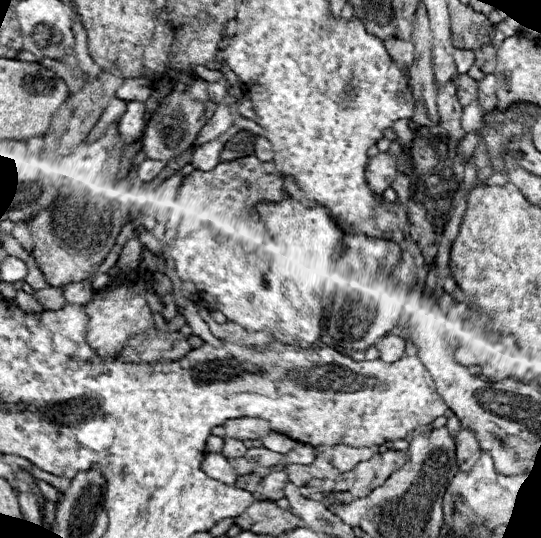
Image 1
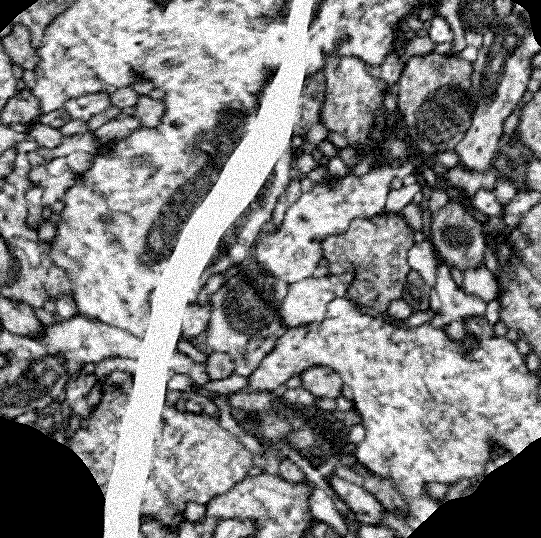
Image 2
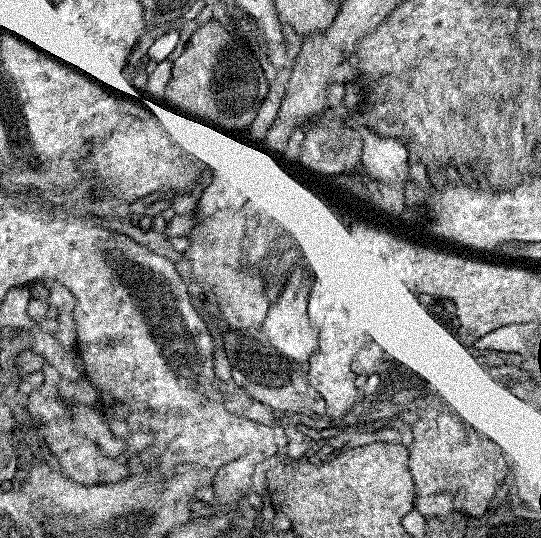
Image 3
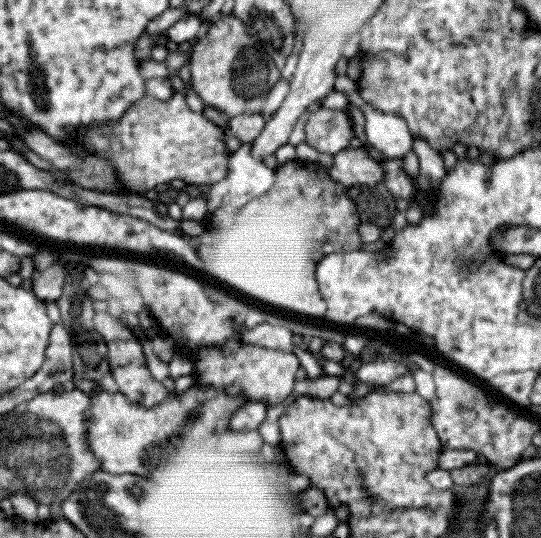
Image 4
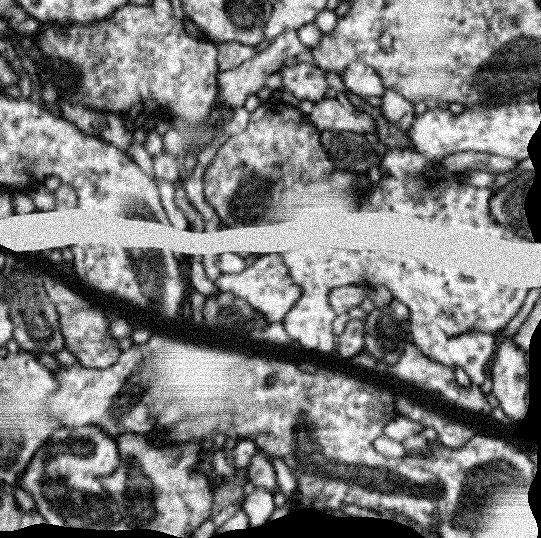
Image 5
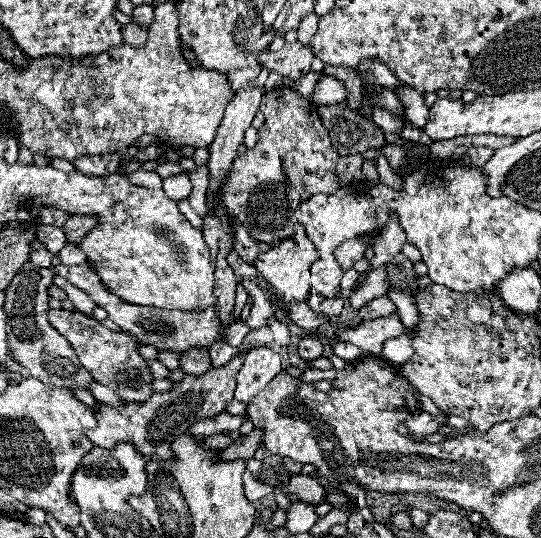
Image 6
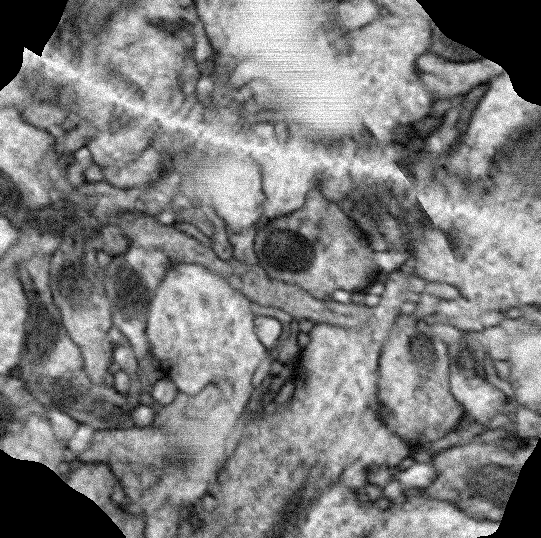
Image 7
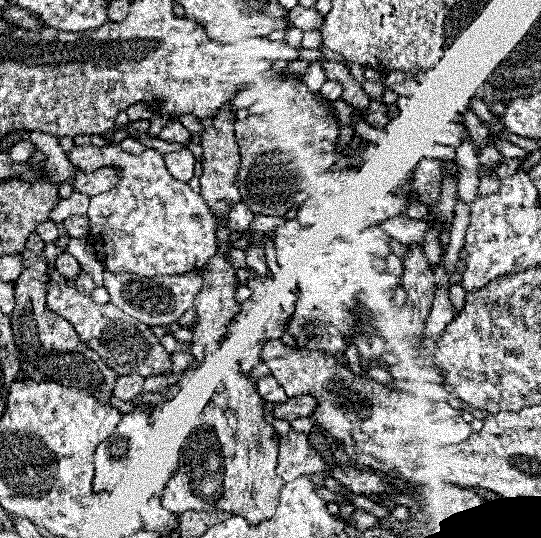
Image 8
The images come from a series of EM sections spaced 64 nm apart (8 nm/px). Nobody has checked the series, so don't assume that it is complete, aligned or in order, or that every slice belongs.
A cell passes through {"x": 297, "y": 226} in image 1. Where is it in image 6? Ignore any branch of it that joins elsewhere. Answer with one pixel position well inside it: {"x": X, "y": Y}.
{"x": 286, "y": 268}

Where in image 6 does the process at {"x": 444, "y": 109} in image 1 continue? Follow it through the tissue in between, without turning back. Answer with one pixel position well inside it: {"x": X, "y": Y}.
{"x": 523, "y": 295}

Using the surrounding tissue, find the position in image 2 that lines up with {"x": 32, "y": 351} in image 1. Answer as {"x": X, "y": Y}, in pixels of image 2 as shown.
{"x": 372, "y": 4}

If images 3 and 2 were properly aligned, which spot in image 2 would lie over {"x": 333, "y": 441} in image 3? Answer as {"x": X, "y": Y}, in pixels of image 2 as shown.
{"x": 211, "y": 407}

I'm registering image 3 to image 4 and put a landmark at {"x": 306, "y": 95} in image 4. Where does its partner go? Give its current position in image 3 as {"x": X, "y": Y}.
{"x": 299, "y": 113}

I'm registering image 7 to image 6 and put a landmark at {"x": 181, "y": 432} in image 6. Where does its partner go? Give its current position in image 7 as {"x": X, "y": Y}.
{"x": 47, "y": 205}

